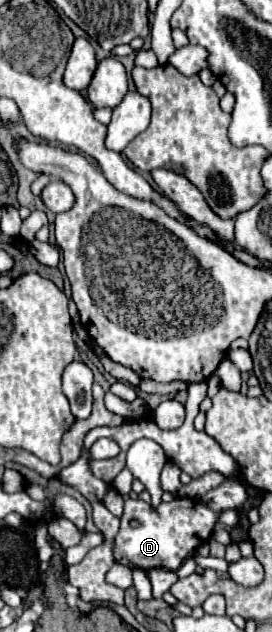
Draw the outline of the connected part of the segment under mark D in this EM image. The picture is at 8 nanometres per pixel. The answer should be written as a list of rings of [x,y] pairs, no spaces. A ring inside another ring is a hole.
[[[128,498],[122,514],[120,532],[114,538],[114,560],[128,568],[178,570],[180,564],[190,556],[190,552],[194,552],[200,544],[204,544],[210,538],[216,520],[218,520],[218,512],[210,510],[198,500],[174,498],[168,504],[162,502],[158,508],[152,508],[142,500]],[[132,518],[140,520],[138,528],[130,526]]]

